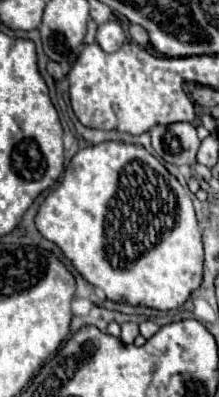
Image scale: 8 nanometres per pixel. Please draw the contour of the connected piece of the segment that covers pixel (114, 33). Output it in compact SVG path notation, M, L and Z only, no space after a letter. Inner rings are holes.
M116 20L100 24L100 28L96 32L96 42L106 52L116 52L124 44L124 40L126 40L126 34L124 34L122 26Z

